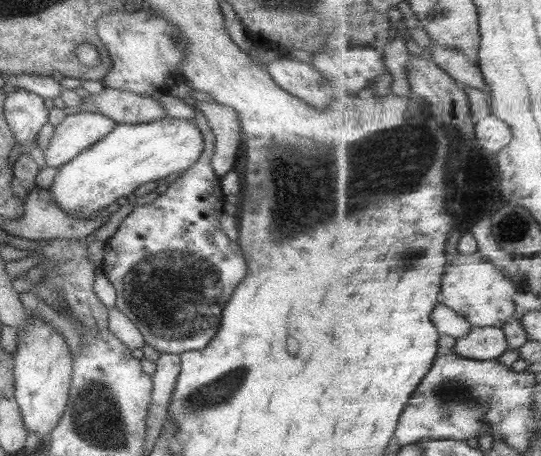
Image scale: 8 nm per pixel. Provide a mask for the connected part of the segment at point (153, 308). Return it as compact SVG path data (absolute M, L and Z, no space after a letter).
M199 109L196 110L195 117L192 121L201 131L202 137L204 138L204 145L199 158L195 161L195 164L192 164L188 169L185 169L174 178L174 181L168 184L165 192L158 194L149 204L143 204L141 206L136 205L131 212L122 219L114 234L104 243L104 255L101 261L103 275L115 289L115 308L122 314L125 314L125 316L135 324L147 346L155 349L155 351L159 353L165 352L165 354L179 355L192 350L202 350L205 348L205 344L207 344L211 338L215 337L215 332L217 332L221 322L221 312L225 304L229 301L235 287L245 278L245 272L247 272L248 269L240 246L237 242L231 241L227 235L221 231L221 226L219 225L219 216L222 214L225 195L222 193L219 178L213 172L210 163L214 151L213 133L207 124L205 115Z

